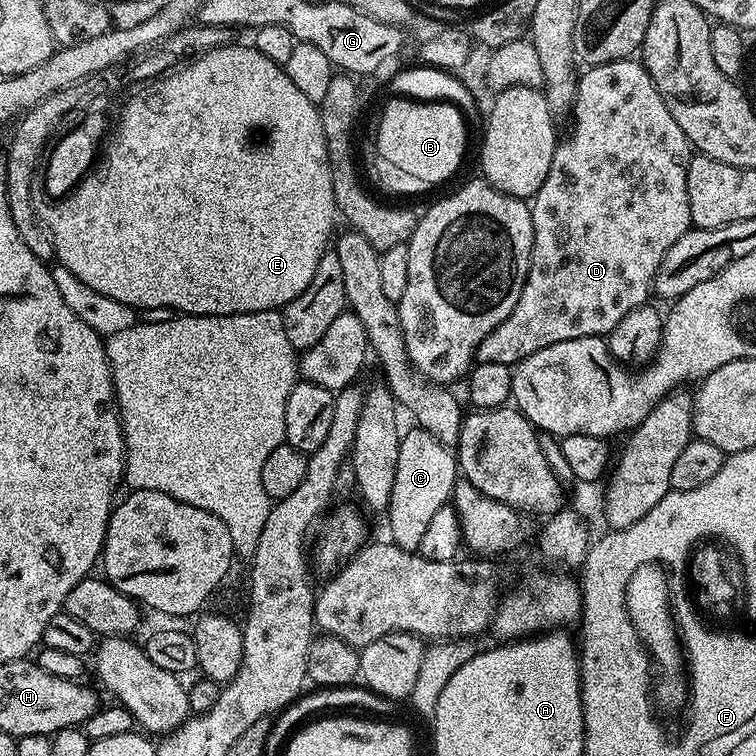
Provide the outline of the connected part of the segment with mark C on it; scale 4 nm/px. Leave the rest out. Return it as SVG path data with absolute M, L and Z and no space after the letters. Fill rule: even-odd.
M412 426L400 437L398 470L394 474L394 490L390 490L390 502L386 519L392 531L391 543L408 552L419 549L422 533L428 524L451 501L452 491L458 483L458 457L449 445L438 439L427 428Z

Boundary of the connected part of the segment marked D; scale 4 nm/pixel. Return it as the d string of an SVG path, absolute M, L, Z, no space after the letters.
M636 58L611 60L605 64L593 64L579 73L576 81L576 96L570 105L572 116L572 133L561 139L556 146L556 153L550 162L550 174L546 174L546 182L531 197L532 225L534 226L534 242L532 257L528 267L528 277L522 286L522 294L514 306L514 310L501 322L476 348L475 359L479 362L502 362L515 366L530 354L542 350L546 346L554 346L554 342L566 342L570 338L586 338L587 336L607 337L609 332L630 314L630 310L645 307L649 303L648 295L654 292L656 275L662 266L662 258L693 227L690 218L690 194L686 190L686 174L694 155L692 143L682 134L682 126L674 122L674 114L670 114L670 106L664 101L664 95L658 90L654 78L647 68Z

